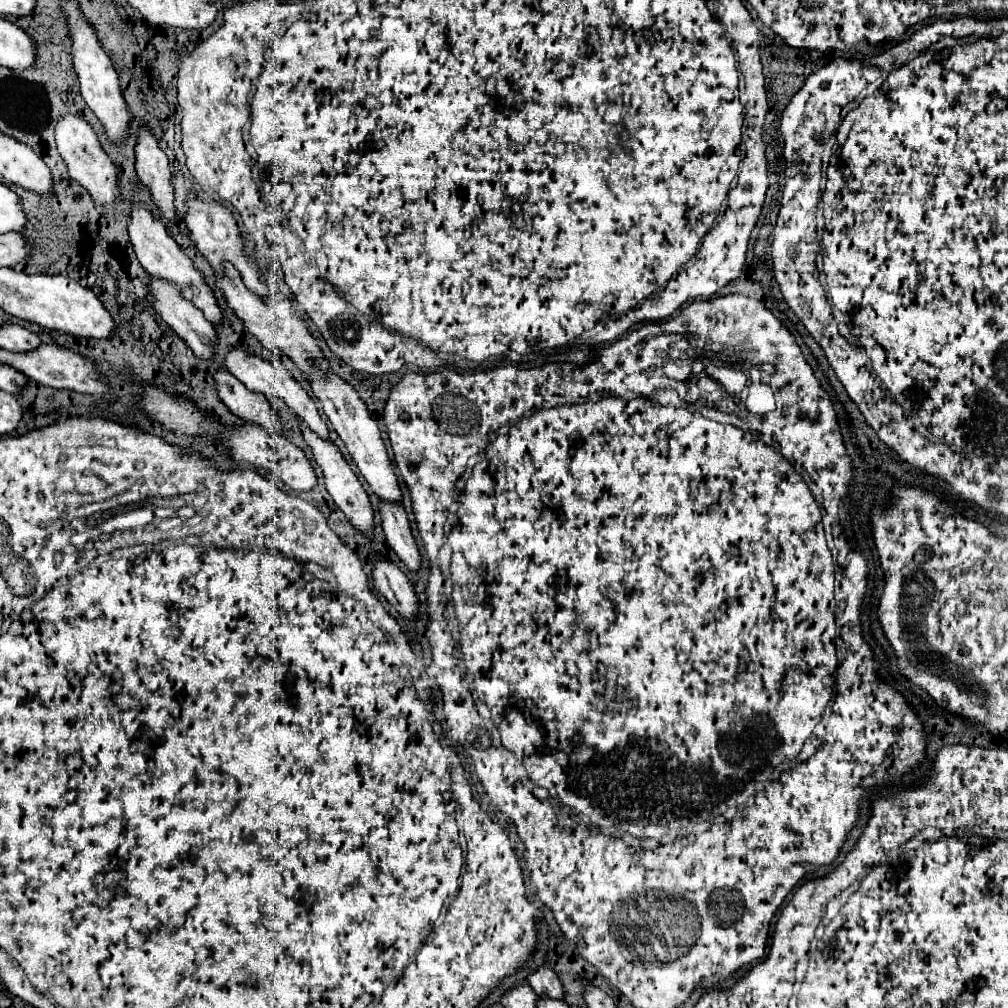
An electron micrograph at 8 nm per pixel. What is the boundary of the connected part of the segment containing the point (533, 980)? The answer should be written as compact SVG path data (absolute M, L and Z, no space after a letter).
M550 966L536 968L534 972L528 974L526 980L538 996L548 996L548 998L562 998L564 996L562 984Z

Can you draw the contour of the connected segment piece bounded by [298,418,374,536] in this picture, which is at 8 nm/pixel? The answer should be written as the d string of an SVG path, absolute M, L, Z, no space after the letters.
M298 418L298 424L300 424L300 430L302 430L302 436L304 436L304 442L310 446L318 466L322 468L324 472L324 480L326 480L326 490L328 494L334 498L336 506L348 516L348 520L354 524L354 528L358 528L362 534L370 536L372 532L372 518L374 518L374 512L372 512L372 506L370 506L370 500L368 500L368 494L366 490L362 488L358 476L352 472L352 468L348 466L348 462L344 460L342 452L338 450L338 446L332 442L332 440L326 440L326 438L320 438L312 428L308 428L308 424Z

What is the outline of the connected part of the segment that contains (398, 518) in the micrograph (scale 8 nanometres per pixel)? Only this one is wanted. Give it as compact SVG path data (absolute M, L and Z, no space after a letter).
M380 500L378 504L380 518L382 518L382 528L388 546L398 554L398 558L412 570L416 572L420 568L420 554L418 546L414 542L414 536L410 532L410 522L408 516L398 502L384 502Z

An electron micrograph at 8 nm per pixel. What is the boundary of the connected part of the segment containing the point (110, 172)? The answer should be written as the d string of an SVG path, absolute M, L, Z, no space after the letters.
M66 114L60 118L60 122L56 124L56 144L58 144L58 152L64 158L66 166L68 166L68 174L72 180L80 182L94 200L108 204L112 200L118 198L118 170L112 164L112 160L106 156L106 152L102 150L98 136L94 134L92 126L80 118L80 116L72 116Z

